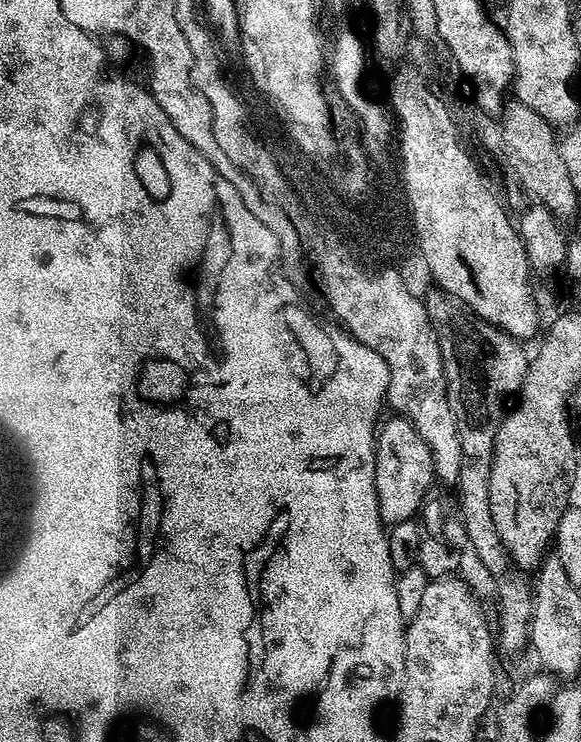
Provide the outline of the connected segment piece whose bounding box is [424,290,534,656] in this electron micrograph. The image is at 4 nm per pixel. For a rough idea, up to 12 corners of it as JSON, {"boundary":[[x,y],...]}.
{"boundary":[[426,296],[462,442],[458,515],[496,579],[499,651],[530,644],[534,588],[490,514],[494,438],[524,384],[516,337]]}

